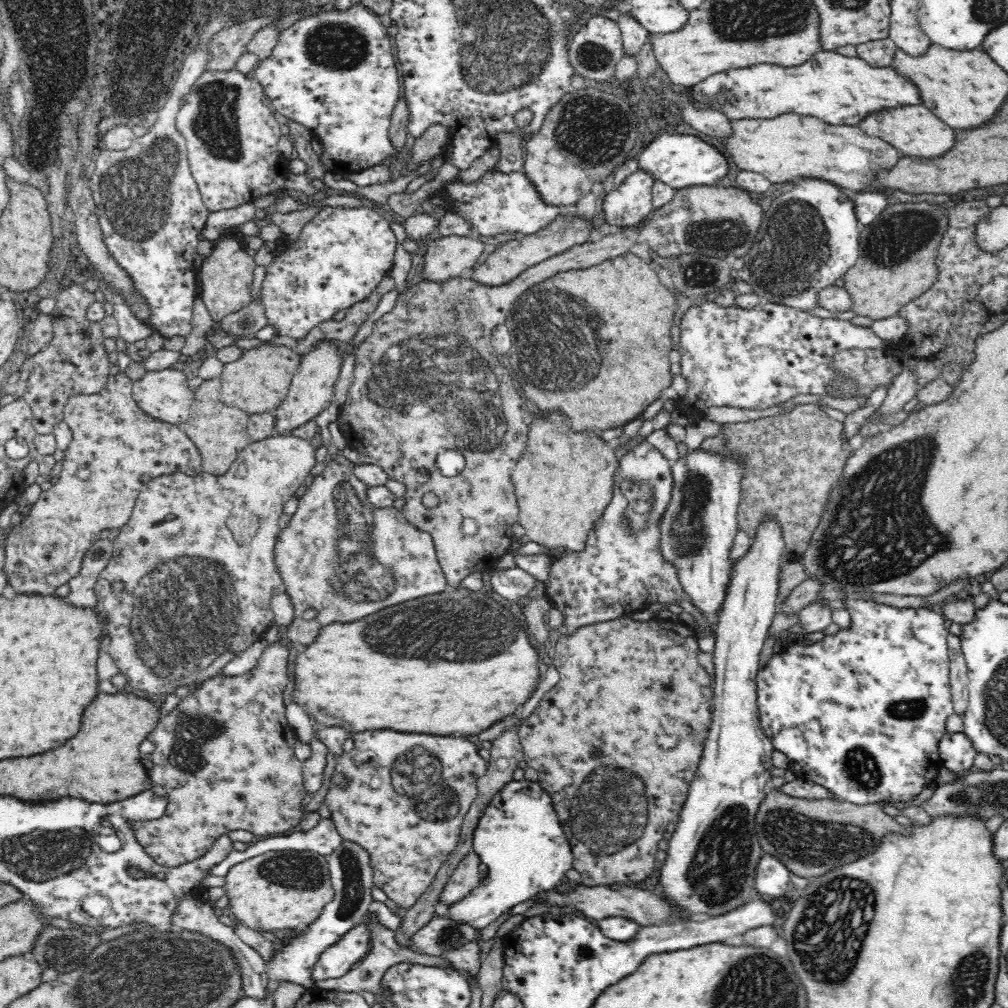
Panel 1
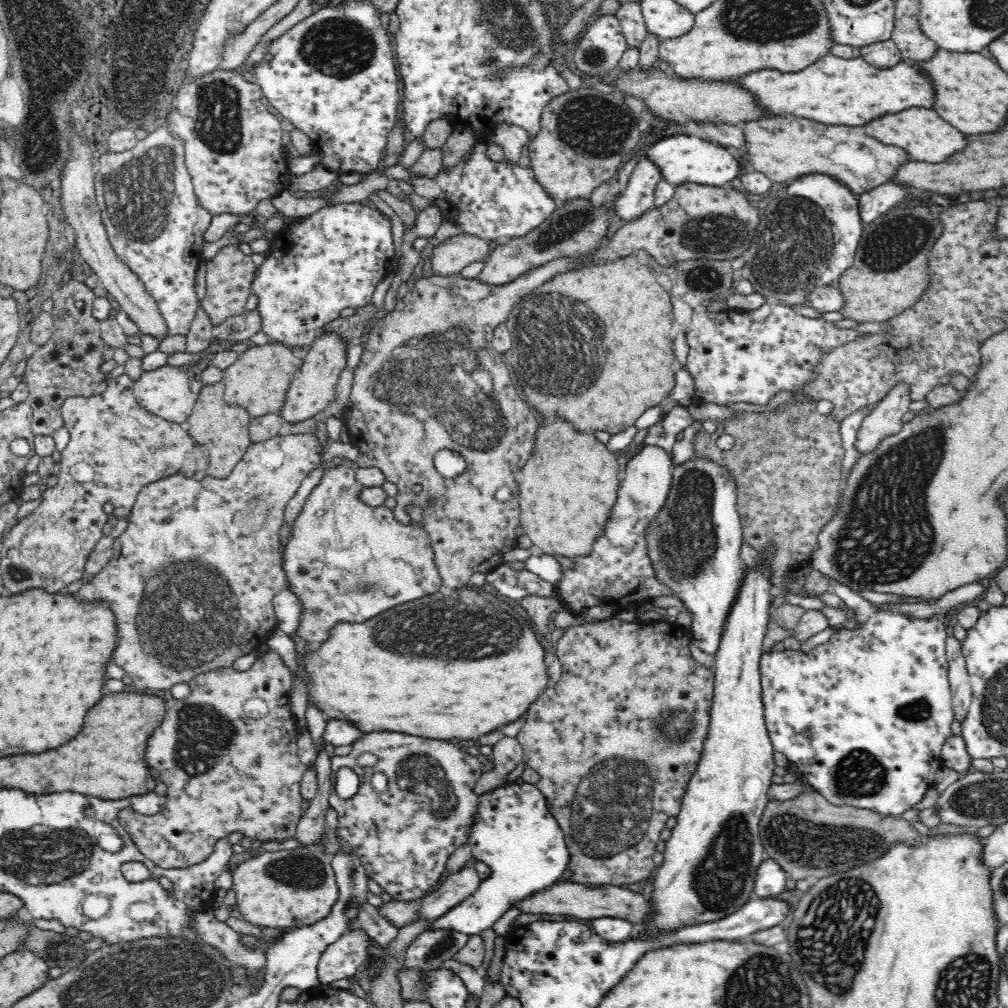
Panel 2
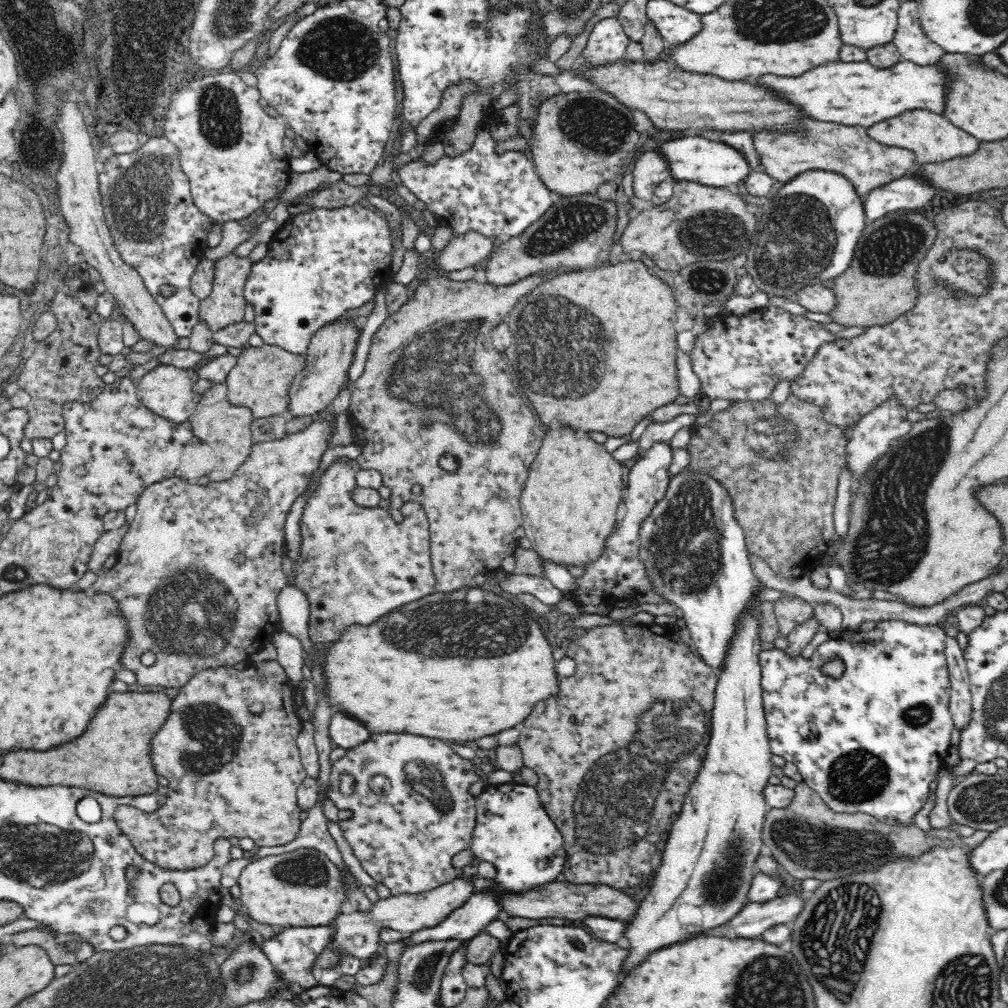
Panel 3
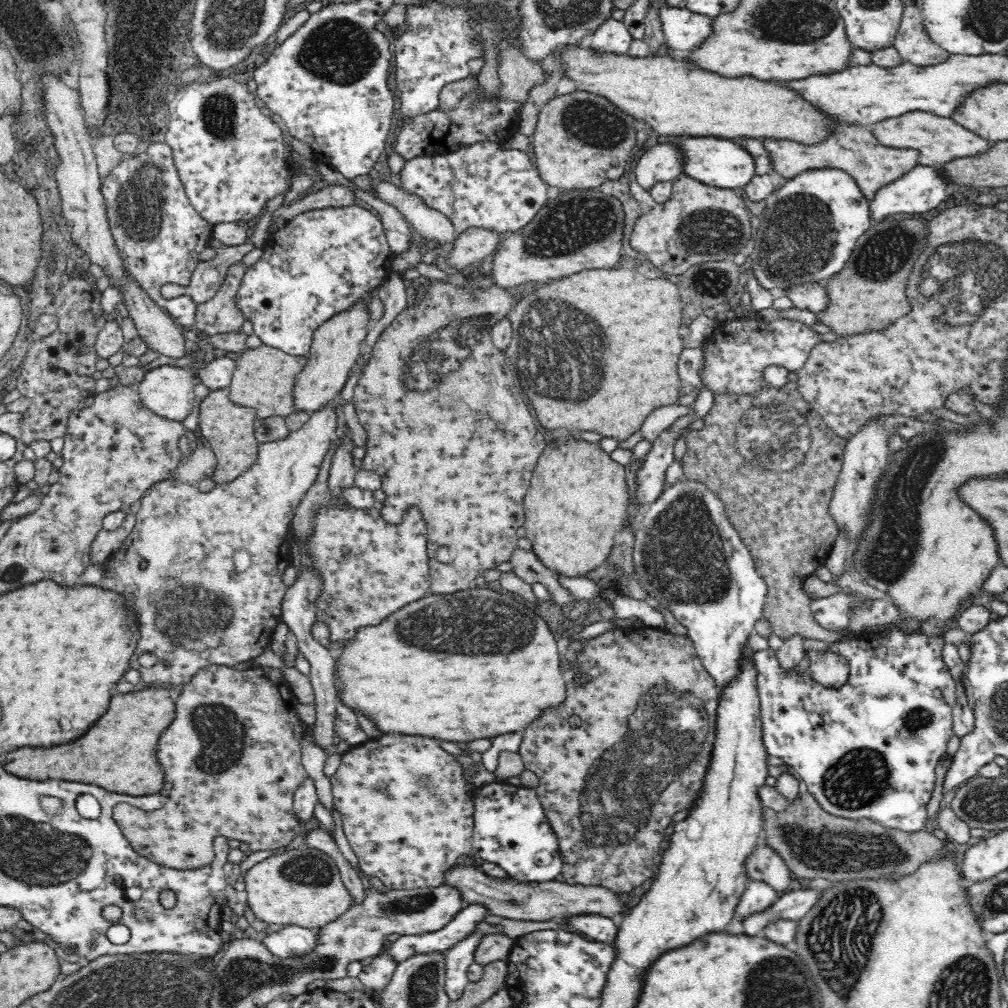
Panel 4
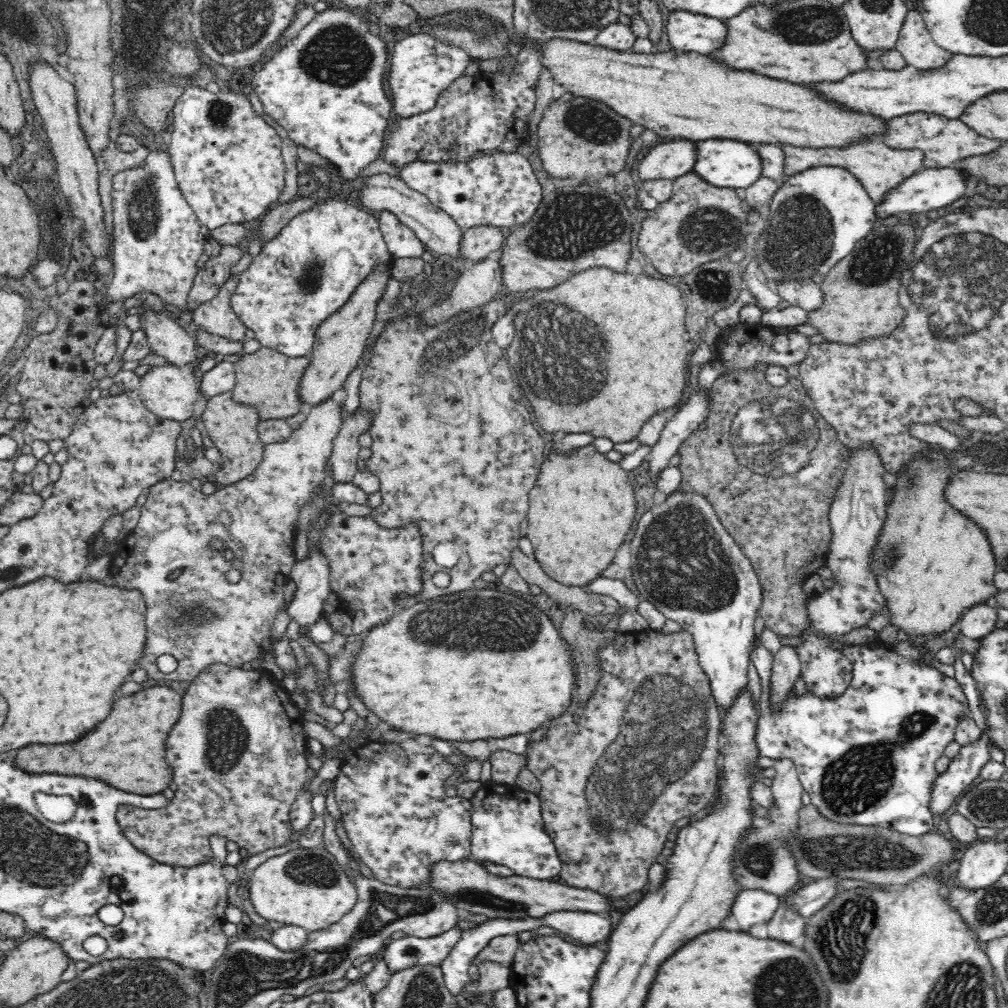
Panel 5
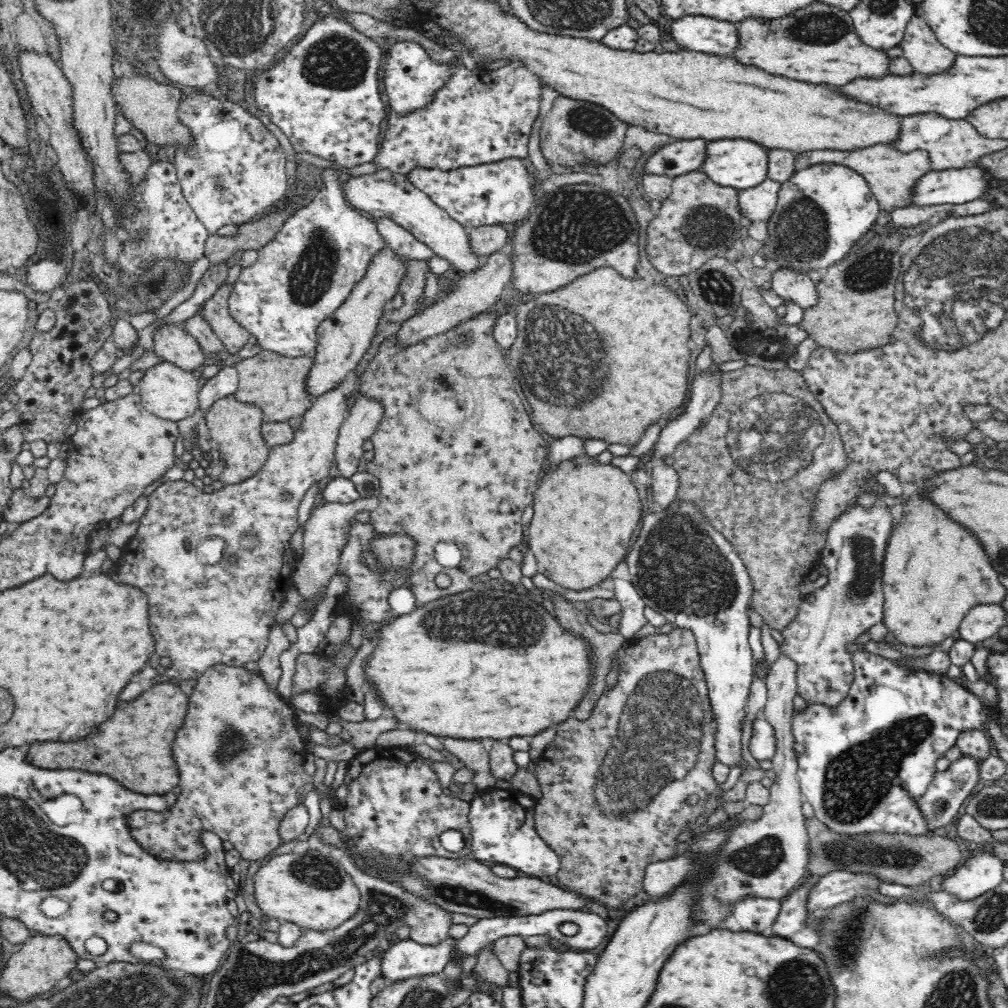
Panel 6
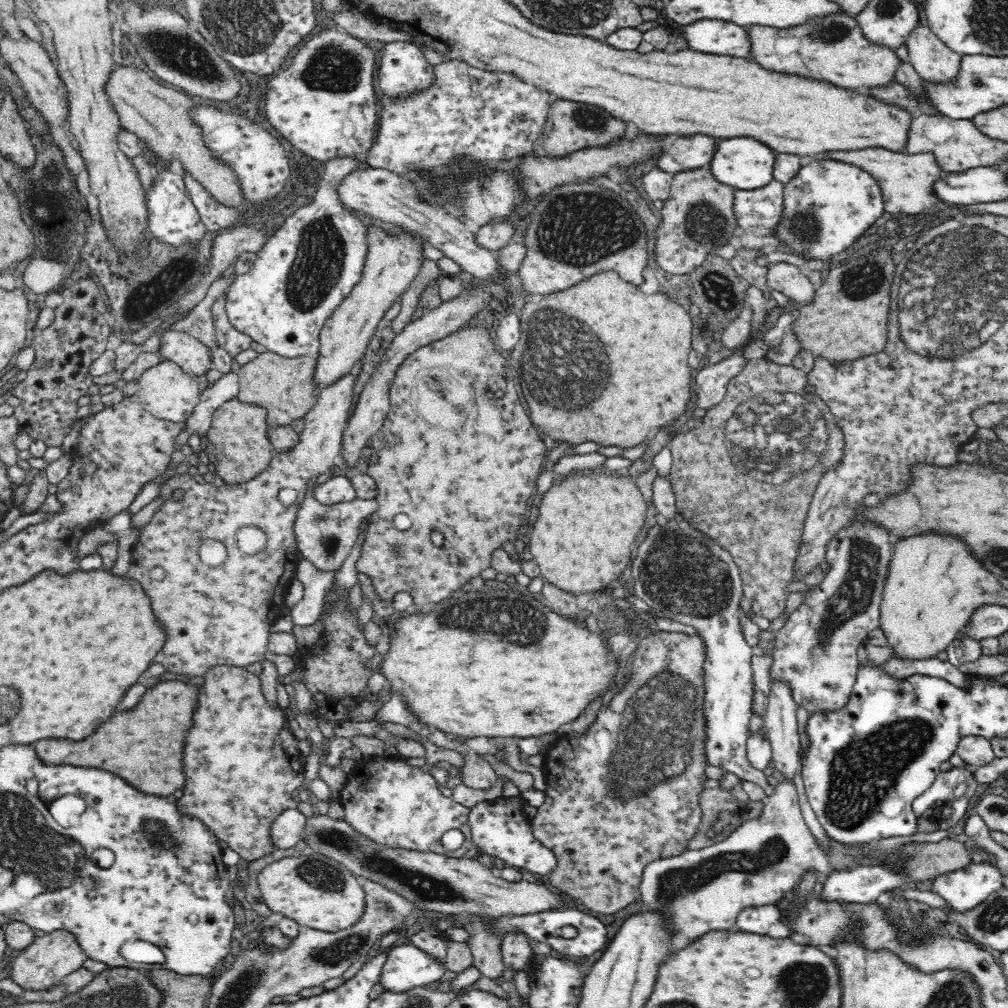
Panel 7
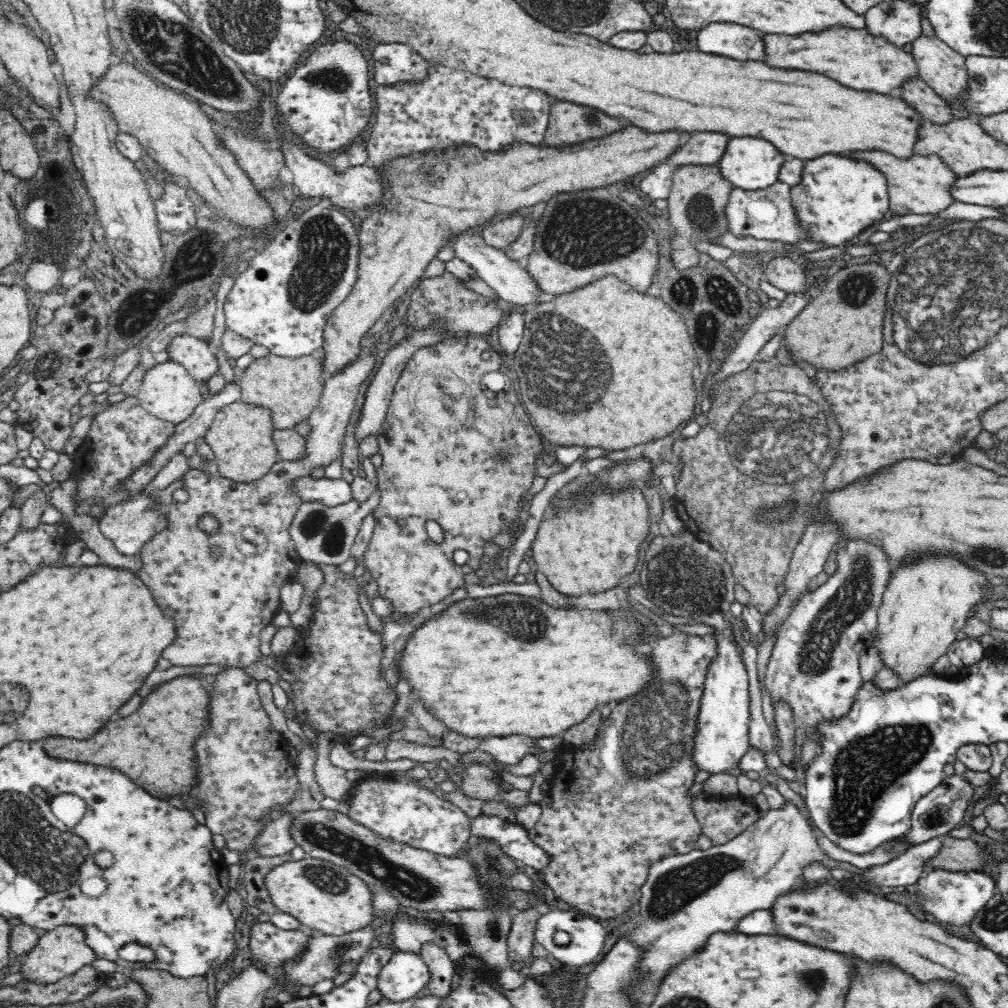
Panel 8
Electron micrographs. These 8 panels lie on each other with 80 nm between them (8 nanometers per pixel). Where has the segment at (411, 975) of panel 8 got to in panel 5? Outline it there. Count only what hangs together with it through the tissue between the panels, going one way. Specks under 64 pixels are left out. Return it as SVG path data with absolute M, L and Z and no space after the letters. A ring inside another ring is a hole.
M457 922L448 930L436 936L417 937L404 936L394 939L388 945L382 957L391 974L398 969L409 967L418 963L440 963L444 957L456 946L462 938L462 928Z

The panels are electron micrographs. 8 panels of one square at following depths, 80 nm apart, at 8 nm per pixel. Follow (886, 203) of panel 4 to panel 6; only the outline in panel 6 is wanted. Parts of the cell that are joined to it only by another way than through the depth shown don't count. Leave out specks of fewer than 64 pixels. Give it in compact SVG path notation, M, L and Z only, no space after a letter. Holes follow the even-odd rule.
M979 166L962 168L947 168L935 171L930 169L920 176L910 189L909 206L924 208L924 206L944 206L944 204L964 204L982 198L989 189L989 175Z

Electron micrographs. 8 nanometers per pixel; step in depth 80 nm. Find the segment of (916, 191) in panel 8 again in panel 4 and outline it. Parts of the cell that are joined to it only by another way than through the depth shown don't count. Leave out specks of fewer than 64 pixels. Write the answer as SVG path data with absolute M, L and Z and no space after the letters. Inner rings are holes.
M834 124L828 136L816 144L800 144L792 140L776 140L776 138L762 138L762 148L768 152L771 170L780 174L782 178L790 180L801 172L818 168L838 169L849 174L857 184L862 195L872 200L874 193L893 180L904 176L918 165L918 152L912 149L886 147L876 144L876 138L862 126L848 126L848 124Z

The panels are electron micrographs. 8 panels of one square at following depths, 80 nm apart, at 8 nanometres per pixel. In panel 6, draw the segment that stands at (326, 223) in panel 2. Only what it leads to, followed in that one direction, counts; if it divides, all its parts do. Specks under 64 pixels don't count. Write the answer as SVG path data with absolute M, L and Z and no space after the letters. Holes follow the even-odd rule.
M327 168L324 170L322 183L318 186L316 196L313 200L308 205L298 209L294 213L294 216L290 216L290 218L284 222L283 228L276 234L276 237L271 242L259 248L256 262L248 266L248 268L242 269L238 280L234 284L234 290L232 290L228 300L231 315L238 323L244 325L244 328L248 329L249 334L256 338L262 349L277 352L288 358L296 358L299 356L313 357L316 352L317 328L320 326L320 323L343 306L344 301L348 298L348 295L351 294L355 284L364 278L364 274L366 274L368 266L370 266L372 262L372 258L378 255L378 252L382 252L387 246L384 237L378 232L375 220L366 218L366 216L360 216L360 210L348 204L341 189L342 184L338 178L340 178L339 175L331 173Z

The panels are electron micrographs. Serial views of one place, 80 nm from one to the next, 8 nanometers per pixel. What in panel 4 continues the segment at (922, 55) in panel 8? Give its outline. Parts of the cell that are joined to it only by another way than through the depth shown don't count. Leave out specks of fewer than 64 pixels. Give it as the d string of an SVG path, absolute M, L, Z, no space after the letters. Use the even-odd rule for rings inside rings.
M904 2L899 27L892 45L899 52L902 61L919 67L940 64L951 54L928 36L920 11L921 9L913 2Z

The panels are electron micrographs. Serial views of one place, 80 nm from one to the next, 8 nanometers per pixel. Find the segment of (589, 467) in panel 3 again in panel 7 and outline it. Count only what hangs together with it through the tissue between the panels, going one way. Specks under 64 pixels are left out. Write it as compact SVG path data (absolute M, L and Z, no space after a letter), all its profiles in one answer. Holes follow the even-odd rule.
M595 469L592 474L573 470L558 484L552 484L539 499L538 516L526 541L534 561L540 567L540 577L546 582L575 595L597 594L620 577L620 572L632 561L632 543L644 525L647 503L639 486L630 476L608 474Z

